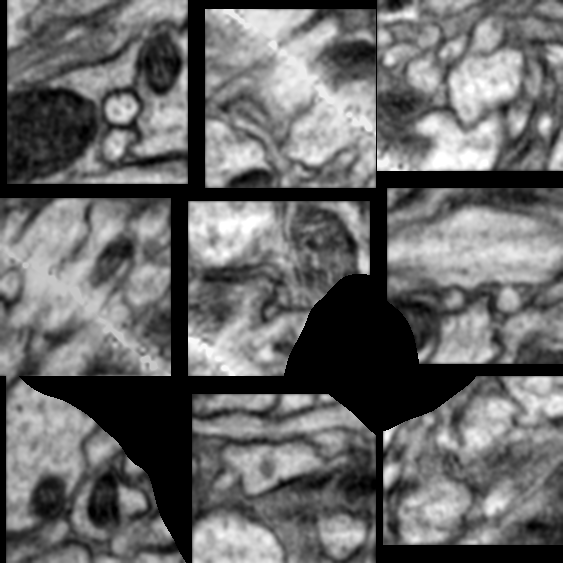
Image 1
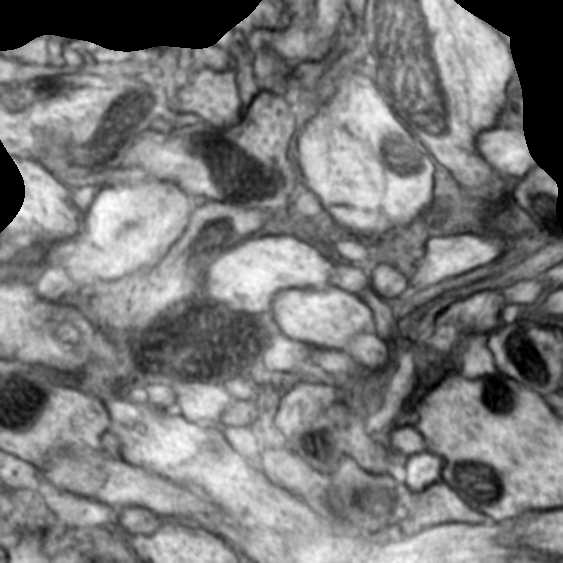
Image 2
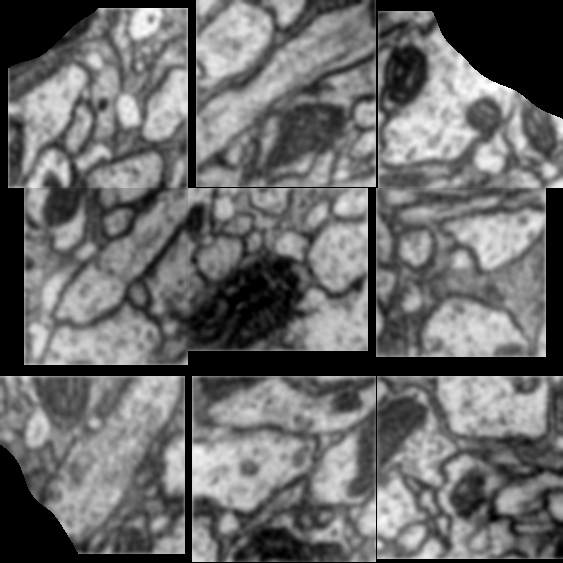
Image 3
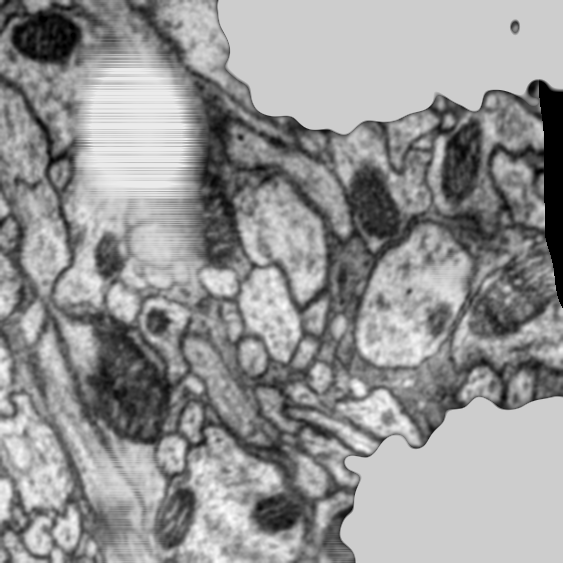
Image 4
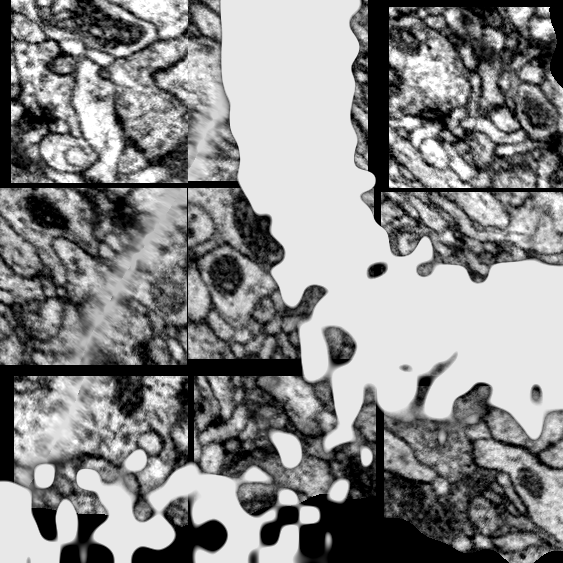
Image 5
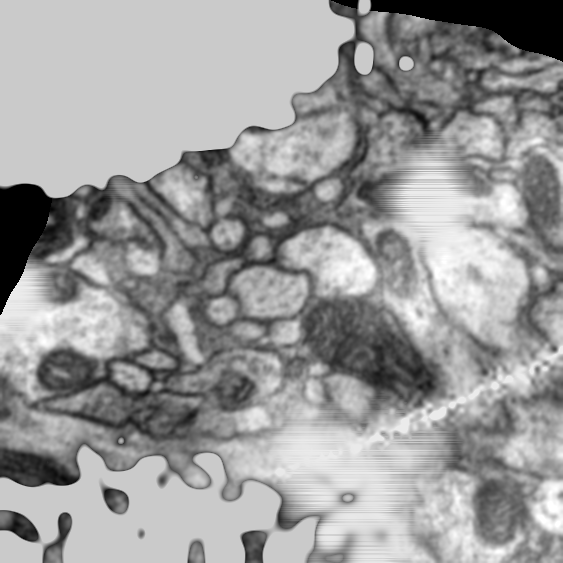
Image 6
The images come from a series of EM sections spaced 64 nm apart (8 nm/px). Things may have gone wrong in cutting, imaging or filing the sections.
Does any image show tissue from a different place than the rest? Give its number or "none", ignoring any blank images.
5

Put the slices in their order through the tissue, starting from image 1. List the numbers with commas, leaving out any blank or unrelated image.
1, 4, 3, 2, 6

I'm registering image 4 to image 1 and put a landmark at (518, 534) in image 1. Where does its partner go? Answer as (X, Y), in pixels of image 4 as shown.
(70, 306)

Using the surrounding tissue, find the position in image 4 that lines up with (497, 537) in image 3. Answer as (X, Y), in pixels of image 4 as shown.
(503, 111)

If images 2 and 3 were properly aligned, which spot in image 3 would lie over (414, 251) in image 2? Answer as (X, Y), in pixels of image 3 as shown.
(464, 268)

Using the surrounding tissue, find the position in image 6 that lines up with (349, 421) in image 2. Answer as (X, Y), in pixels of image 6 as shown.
(225, 368)

